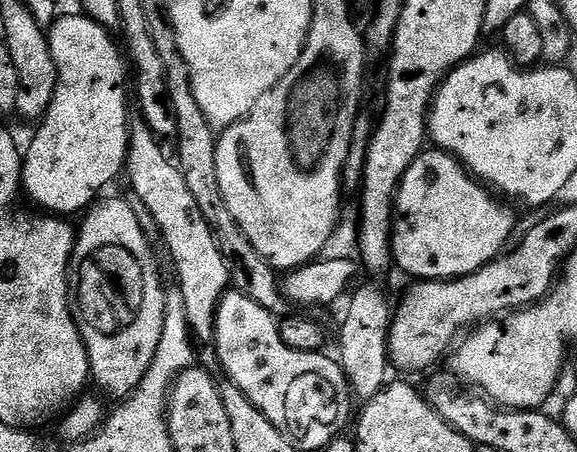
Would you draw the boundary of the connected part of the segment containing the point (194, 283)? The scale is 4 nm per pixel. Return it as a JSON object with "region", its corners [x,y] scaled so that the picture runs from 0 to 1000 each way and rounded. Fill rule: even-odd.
{"region":[[[227,263],[225,312],[218,343],[217,396],[225,396],[225,416],[232,423],[231,440],[260,467],[263,485],[274,493],[281,511],[281,531],[295,555],[295,575],[308,600],[305,635],[315,646],[322,701],[331,746],[340,763],[340,796],[359,823],[380,821],[378,777],[371,763],[371,723],[378,673],[400,635],[399,593],[392,584],[388,562],[378,549],[366,496],[354,482],[347,456],[340,456],[340,438],[333,438],[333,420],[326,420],[322,387],[300,352],[288,347],[279,327],[276,303],[246,268]]]}

